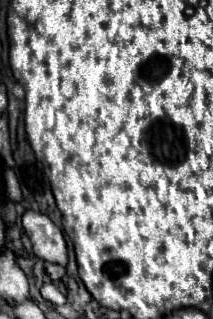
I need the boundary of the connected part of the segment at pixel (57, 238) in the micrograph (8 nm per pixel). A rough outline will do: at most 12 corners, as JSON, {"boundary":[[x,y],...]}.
{"boundary":[[27,210],[23,228],[33,254],[67,266],[63,232],[45,214]]}

